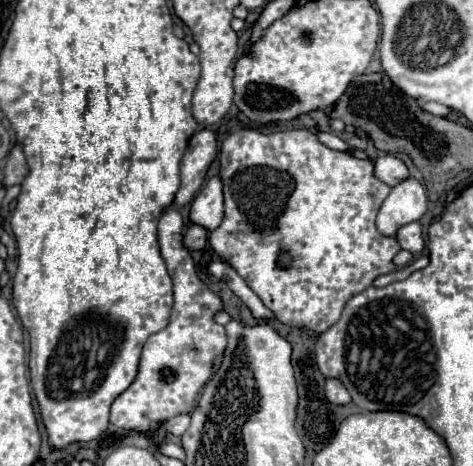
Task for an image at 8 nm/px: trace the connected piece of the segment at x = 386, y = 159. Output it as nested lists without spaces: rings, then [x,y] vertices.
[[[383,155],[383,157],[375,159],[373,165],[375,165],[375,177],[381,179],[389,187],[393,187],[399,181],[409,177],[409,171],[407,171],[405,163],[401,159],[393,157],[393,155]]]

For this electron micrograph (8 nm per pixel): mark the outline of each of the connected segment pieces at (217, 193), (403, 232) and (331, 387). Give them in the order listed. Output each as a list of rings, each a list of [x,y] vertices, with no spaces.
[[[211,177],[207,185],[197,193],[191,203],[189,219],[195,225],[203,225],[207,231],[213,231],[223,219],[223,193],[221,179]]]
[[[407,223],[403,227],[397,229],[395,239],[399,241],[401,249],[411,251],[411,253],[419,253],[423,249],[423,237],[421,237],[421,225],[415,223]]]
[[[327,379],[325,393],[327,393],[327,401],[331,401],[335,405],[345,405],[351,401],[351,395],[347,393],[345,385],[339,379]]]

